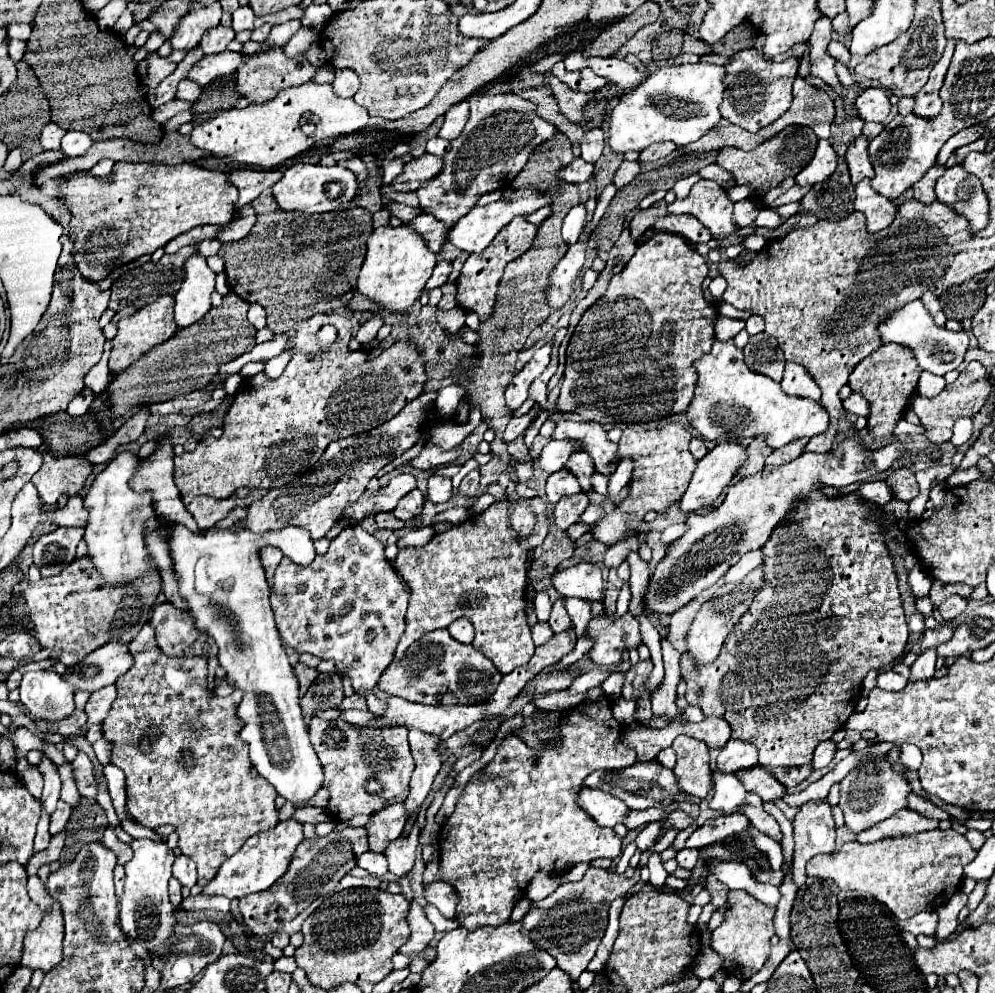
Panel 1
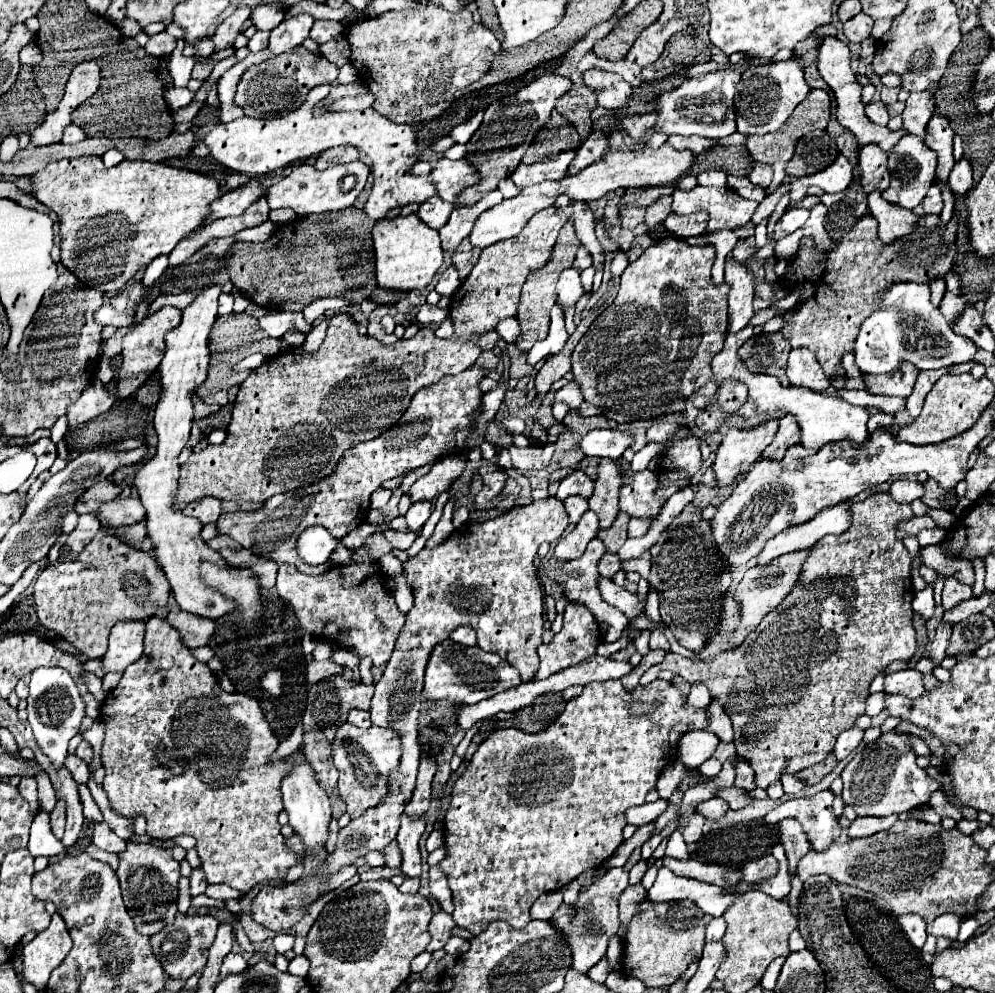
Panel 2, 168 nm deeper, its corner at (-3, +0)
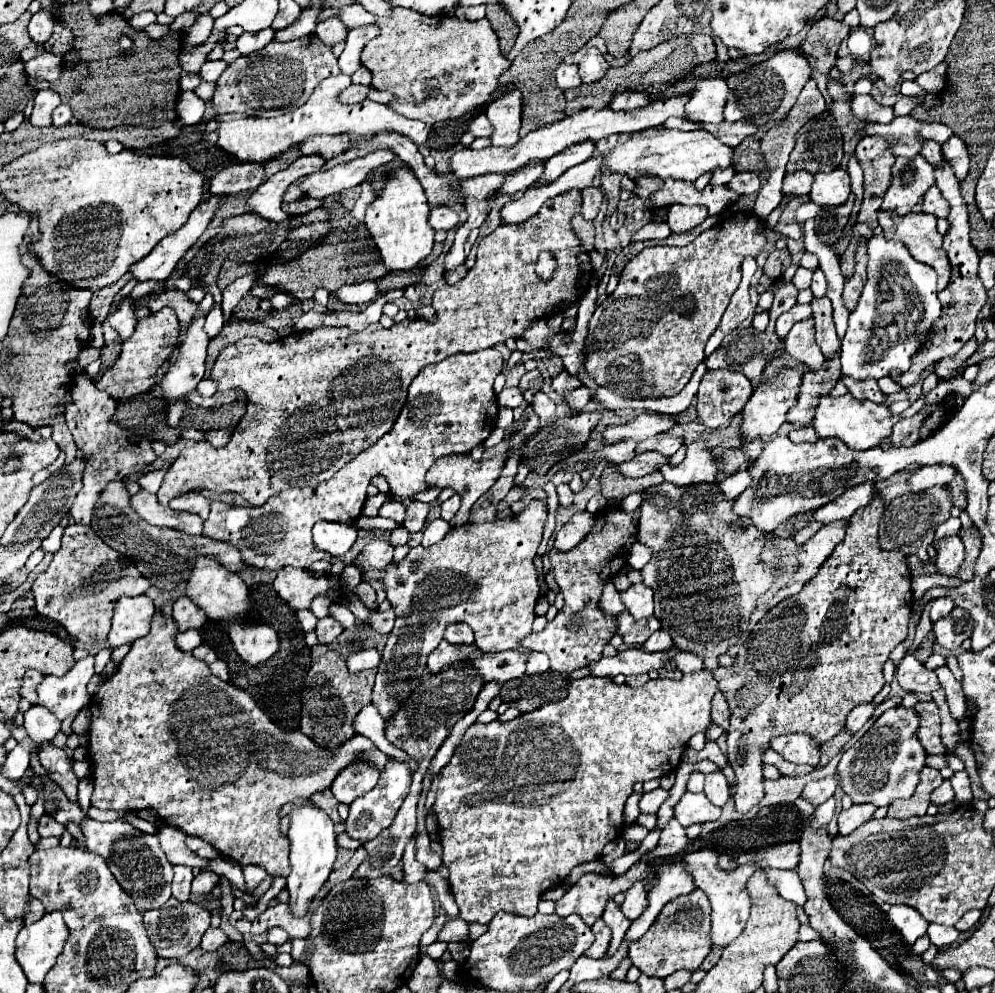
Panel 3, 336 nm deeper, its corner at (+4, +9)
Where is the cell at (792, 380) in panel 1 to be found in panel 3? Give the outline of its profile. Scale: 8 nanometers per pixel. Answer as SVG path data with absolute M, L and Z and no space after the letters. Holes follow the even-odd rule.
M812 319L796 323L784 337L784 345L786 345L786 353L792 355L796 361L808 365L808 369L822 369L824 357L814 341L814 321Z

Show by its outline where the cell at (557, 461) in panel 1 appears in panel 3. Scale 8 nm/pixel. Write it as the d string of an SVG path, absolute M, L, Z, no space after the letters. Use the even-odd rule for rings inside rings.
M638 415L624 425L610 425L602 431L604 443L612 445L618 441L644 441L656 433L664 433L674 425L672 415Z

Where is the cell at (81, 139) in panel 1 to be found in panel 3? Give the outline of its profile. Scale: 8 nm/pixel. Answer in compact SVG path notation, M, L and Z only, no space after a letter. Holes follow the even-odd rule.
M60 105L56 111L54 111L54 125L66 125L72 121L72 111L68 105Z

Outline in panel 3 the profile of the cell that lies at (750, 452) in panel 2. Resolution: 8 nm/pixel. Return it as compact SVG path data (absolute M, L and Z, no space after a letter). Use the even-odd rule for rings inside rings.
M784 369L780 375L776 375L770 381L764 381L762 385L758 385L758 389L754 391L754 395L748 399L740 421L740 439L746 441L754 441L754 439L768 439L772 437L778 427L786 421L786 409L790 409L790 405L794 405L794 397L798 395L798 385L802 381L802 373L794 371L794 369Z

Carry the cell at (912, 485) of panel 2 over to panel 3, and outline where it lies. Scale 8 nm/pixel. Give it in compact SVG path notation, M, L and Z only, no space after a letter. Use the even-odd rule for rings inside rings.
M932 465L932 467L920 467L918 471L910 473L908 477L908 487L912 493L918 493L918 491L924 491L928 487L934 487L934 485L946 485L952 481L954 477L954 469L950 467L944 467L944 465Z

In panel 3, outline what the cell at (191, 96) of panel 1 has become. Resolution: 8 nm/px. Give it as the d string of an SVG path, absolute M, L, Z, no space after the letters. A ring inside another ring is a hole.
M222 33L210 35L210 37L206 39L206 43L200 45L194 53L182 53L182 55L180 55L180 67L182 67L182 71L186 71L186 73L196 73L196 71L204 65L206 55L214 49L214 45L218 43L220 37L222 37Z

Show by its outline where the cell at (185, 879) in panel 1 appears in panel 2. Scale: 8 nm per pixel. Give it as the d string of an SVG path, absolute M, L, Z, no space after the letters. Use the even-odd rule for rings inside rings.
M193 870L193 874L191 874L191 896L203 894L207 886L209 886L209 884L205 882L203 872L201 872L201 870Z

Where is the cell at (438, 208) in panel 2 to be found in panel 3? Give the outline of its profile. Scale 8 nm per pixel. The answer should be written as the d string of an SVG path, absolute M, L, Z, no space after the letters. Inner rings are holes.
M436 205L430 209L428 223L438 231L438 229L452 229L458 225L458 215L448 207L448 205Z

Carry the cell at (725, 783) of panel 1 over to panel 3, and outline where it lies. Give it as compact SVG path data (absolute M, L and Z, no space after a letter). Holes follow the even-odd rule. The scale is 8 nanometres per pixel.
M684 793L684 797L674 807L674 817L682 827L716 821L720 817L720 807L712 805L704 793Z

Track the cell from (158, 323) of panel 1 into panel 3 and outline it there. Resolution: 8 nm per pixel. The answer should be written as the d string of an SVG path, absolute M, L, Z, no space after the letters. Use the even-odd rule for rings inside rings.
M164 307L158 313L144 317L142 321L138 321L134 335L122 341L122 351L118 361L100 377L96 387L106 391L116 401L124 401L132 395L148 391L150 387L156 385L156 373L160 371L160 367L164 367L164 363L170 359L170 353L178 343L178 335L180 335L180 325L174 309Z

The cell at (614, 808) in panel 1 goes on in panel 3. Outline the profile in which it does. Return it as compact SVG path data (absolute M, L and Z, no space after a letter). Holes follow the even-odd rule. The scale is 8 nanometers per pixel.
M658 787L654 791L648 791L648 793L642 793L640 801L638 801L640 813L656 813L666 797L668 797L668 791L664 791L662 787Z

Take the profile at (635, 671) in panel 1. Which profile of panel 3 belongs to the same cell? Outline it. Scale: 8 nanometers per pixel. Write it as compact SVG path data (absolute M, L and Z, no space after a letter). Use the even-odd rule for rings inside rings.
M656 631L648 637L648 641L642 645L644 651L650 651L650 653L656 653L656 651L666 651L672 647L672 637L666 633L666 631Z

